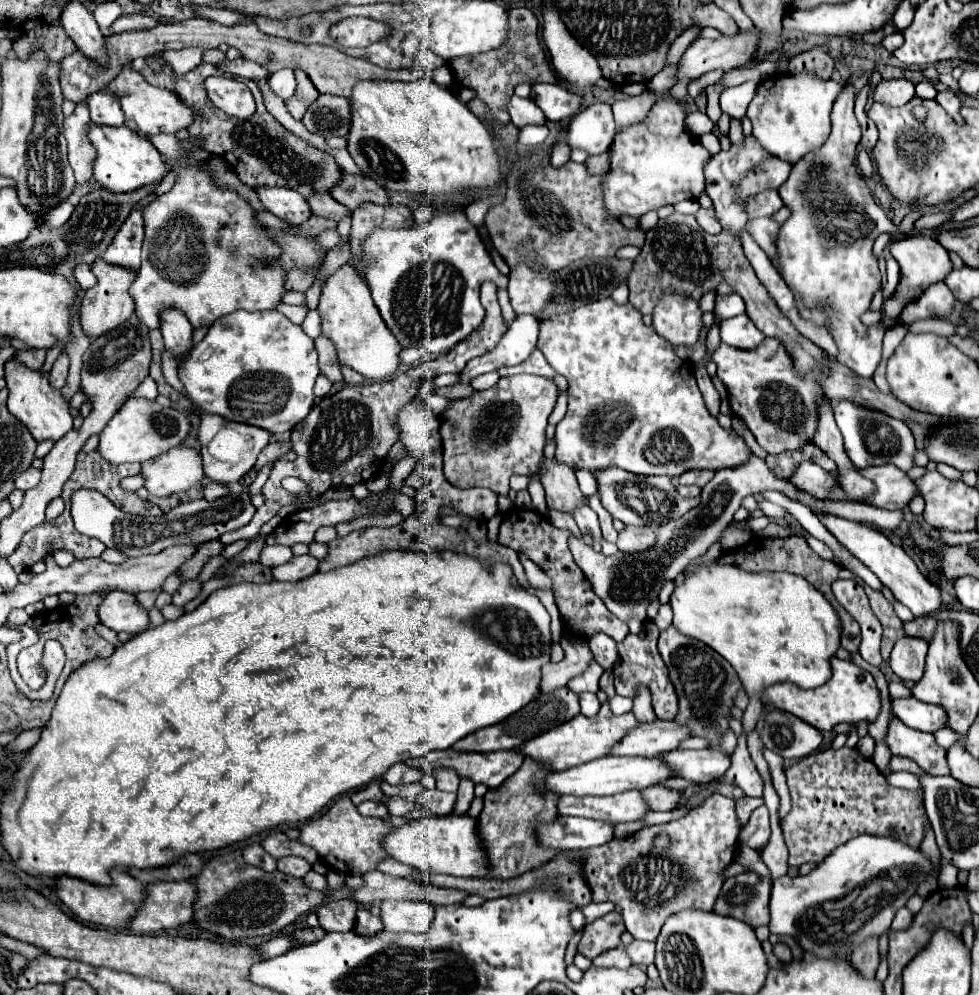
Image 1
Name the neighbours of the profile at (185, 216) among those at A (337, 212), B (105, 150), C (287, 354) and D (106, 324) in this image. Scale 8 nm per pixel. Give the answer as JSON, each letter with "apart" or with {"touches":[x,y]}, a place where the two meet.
{"A":"apart","B":{"touches":[156,148]},"C":{"touches":[242,309]},"D":{"touches":[130,295]}}

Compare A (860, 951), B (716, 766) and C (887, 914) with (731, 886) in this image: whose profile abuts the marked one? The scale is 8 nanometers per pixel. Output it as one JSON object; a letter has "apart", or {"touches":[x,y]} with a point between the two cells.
{"A":"apart","B":"apart","C":{"touches":[769,902]}}

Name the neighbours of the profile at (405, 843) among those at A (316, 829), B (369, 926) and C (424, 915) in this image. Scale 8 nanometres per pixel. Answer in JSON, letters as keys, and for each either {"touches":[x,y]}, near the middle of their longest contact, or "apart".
{"A":{"touches":[381,842]},"B":"apart","C":"apart"}

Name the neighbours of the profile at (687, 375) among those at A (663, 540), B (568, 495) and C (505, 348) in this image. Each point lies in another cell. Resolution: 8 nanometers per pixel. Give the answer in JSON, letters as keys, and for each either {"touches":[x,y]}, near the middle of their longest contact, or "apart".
{"A":{"touches":[735,466]},"B":{"touches":[566,463]},"C":{"touches":[537,334]}}

